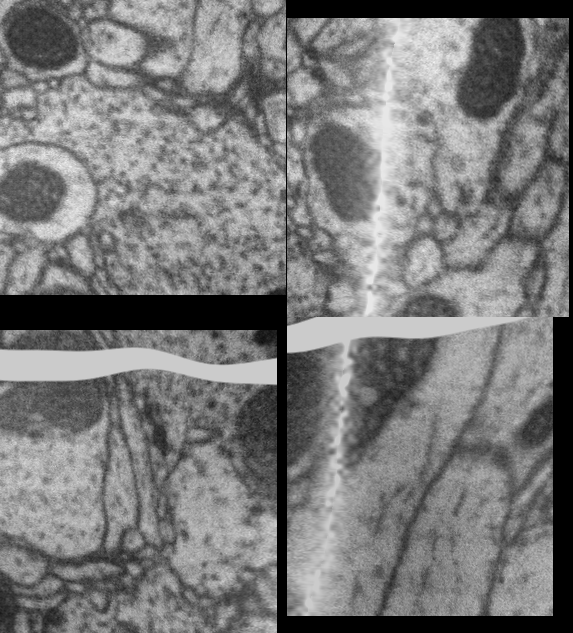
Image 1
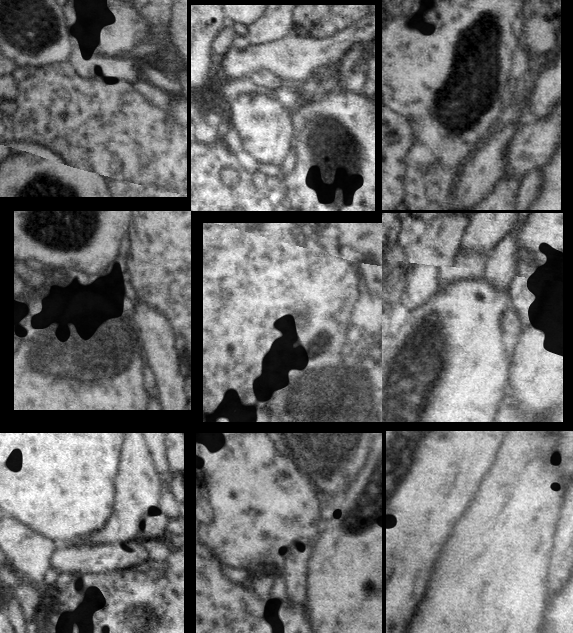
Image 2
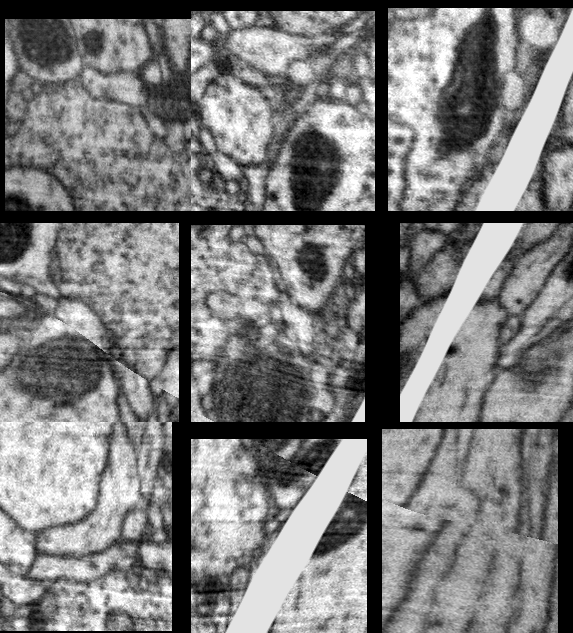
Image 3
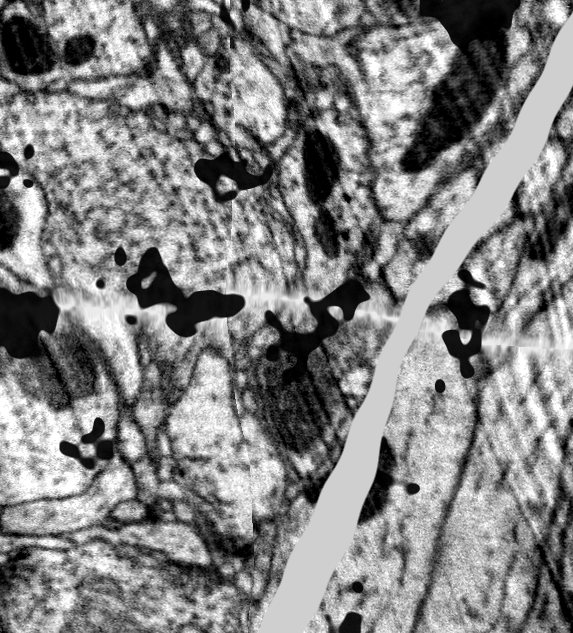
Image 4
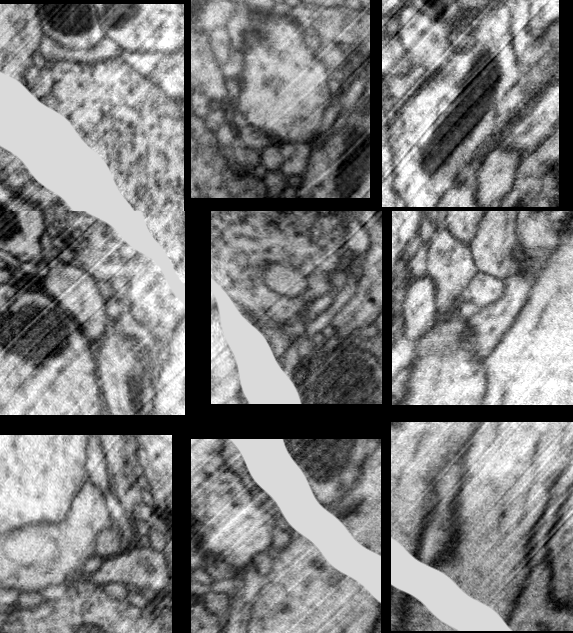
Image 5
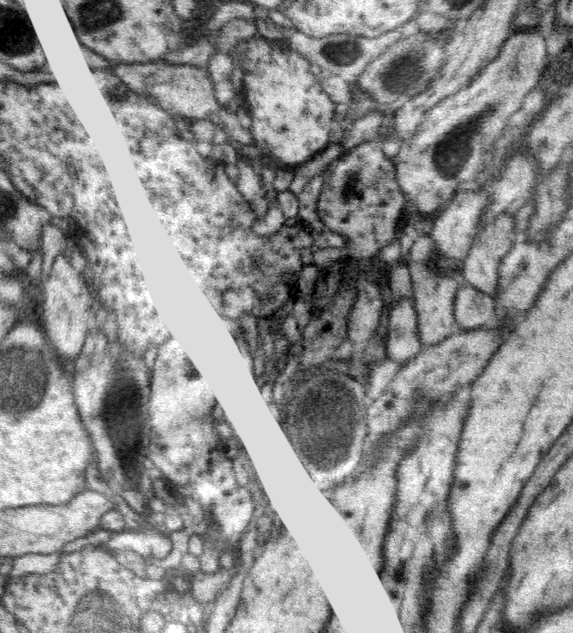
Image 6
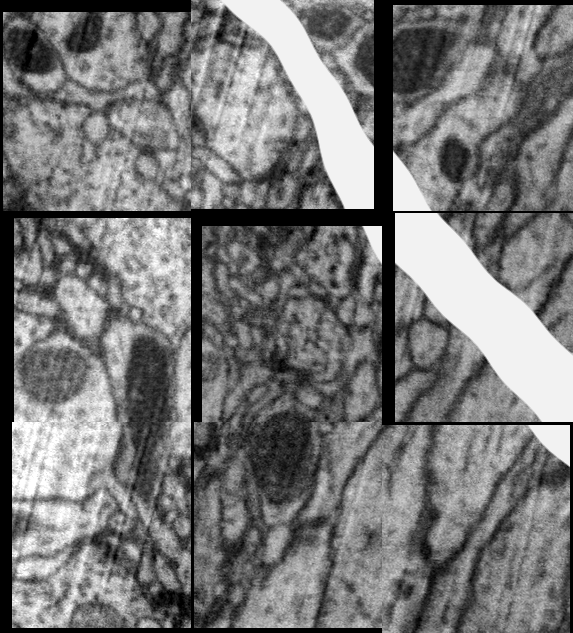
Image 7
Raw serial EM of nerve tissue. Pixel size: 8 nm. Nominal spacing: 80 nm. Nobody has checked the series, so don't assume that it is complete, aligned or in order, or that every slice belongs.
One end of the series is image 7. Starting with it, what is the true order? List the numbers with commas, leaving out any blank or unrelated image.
7, 6, 5, 4, 3, 2, 1

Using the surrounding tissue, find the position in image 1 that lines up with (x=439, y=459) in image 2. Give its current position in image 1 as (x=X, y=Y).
(x=402, y=425)

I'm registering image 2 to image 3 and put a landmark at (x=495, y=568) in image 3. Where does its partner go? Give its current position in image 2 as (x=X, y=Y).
(x=489, y=558)

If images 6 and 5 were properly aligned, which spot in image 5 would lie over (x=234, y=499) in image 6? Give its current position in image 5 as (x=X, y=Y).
(x=239, y=519)

